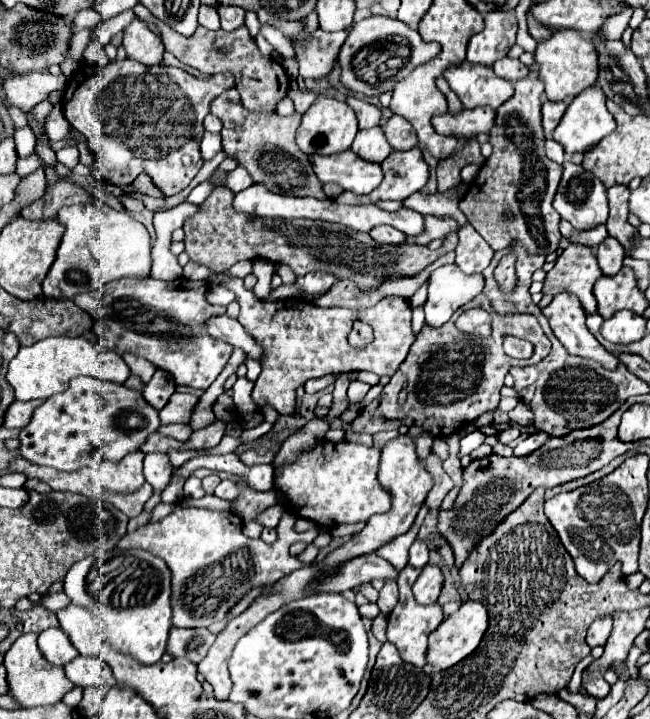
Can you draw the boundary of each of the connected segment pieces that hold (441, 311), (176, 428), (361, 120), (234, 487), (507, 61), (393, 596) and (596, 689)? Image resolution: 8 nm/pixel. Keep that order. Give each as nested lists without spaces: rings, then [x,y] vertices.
[[[456,264],[440,266],[428,280],[428,300],[424,304],[426,324],[430,328],[440,328],[458,308],[478,296],[482,288],[482,274],[464,274]]]
[[[188,424],[162,426],[158,432],[164,434],[164,436],[172,436],[172,438],[176,438],[176,440],[180,440],[180,442],[188,442],[188,440],[190,440],[190,434],[192,434],[192,430],[190,430]]]
[[[348,96],[346,98],[348,106],[356,112],[358,116],[358,126],[360,128],[372,128],[372,126],[378,126],[380,120],[382,120],[382,112],[378,106],[370,104],[370,102],[364,102],[364,100],[358,100],[354,96]]]
[[[232,478],[222,480],[222,482],[216,486],[216,490],[214,490],[212,496],[222,498],[222,500],[234,500],[236,496],[238,496],[238,484],[236,484],[236,480],[232,480]]]
[[[504,56],[502,60],[496,60],[492,64],[492,68],[494,68],[496,76],[500,76],[504,80],[510,80],[510,82],[516,82],[516,80],[520,80],[528,74],[528,68],[520,60],[508,58],[508,56]]]
[[[388,578],[388,580],[384,580],[384,588],[380,590],[380,598],[378,598],[380,612],[384,616],[388,616],[396,604],[398,604],[398,586],[392,578]]]
[[[588,678],[582,686],[594,698],[606,698],[610,694],[610,684],[604,678]]]

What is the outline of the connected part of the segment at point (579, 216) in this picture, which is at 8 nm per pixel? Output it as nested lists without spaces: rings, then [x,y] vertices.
[[[564,160],[562,164],[562,180],[558,186],[558,192],[554,196],[554,210],[568,220],[576,230],[590,230],[598,224],[606,224],[608,218],[608,198],[606,198],[606,186],[588,170],[584,170],[578,164],[572,164],[570,160]]]

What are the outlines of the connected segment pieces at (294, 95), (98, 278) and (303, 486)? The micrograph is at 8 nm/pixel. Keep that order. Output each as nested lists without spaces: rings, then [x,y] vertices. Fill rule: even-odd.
[[[292,80],[290,82],[290,92],[288,92],[288,96],[294,100],[294,108],[296,108],[296,114],[304,114],[308,108],[310,108],[310,104],[316,100],[316,92],[306,92],[306,94],[302,94],[300,90],[298,90],[298,84]]]
[[[86,202],[60,208],[58,220],[64,224],[66,232],[58,256],[42,284],[46,298],[74,298],[80,292],[100,290],[104,284],[124,276],[150,274],[150,234],[130,214],[118,212],[100,202]]]
[[[320,440],[314,448],[302,452],[292,464],[276,466],[276,478],[274,484],[280,490],[284,498],[284,510],[290,512],[292,516],[306,518],[322,528],[334,528],[336,524],[354,524],[354,522],[366,522],[374,514],[388,512],[392,508],[392,496],[388,490],[384,490],[378,482],[378,460],[380,460],[380,450],[366,448],[356,442],[328,442]]]

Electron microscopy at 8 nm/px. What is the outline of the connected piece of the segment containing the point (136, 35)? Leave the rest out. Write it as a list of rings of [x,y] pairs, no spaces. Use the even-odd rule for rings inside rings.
[[[134,18],[124,28],[122,46],[128,54],[128,58],[132,58],[144,66],[154,66],[154,64],[162,62],[164,44],[140,18]]]

